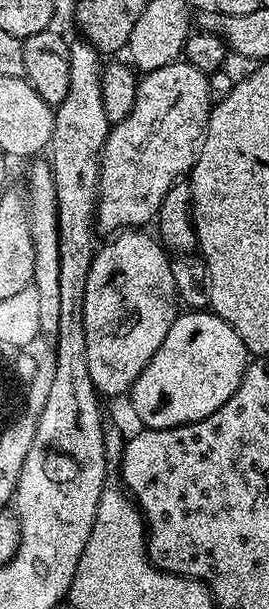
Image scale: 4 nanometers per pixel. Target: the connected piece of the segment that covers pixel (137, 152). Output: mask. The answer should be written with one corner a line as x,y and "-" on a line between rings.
175,62
168,66
160,66
160,70
152,70
145,73
139,79
138,89
136,90
136,102
132,102
132,114
124,118
124,122
113,125
106,139
106,145
102,151
102,161
100,162
100,182
98,183
98,210
96,213
96,228
99,233
110,232
106,234
117,234
123,230
138,230
146,223
153,221
160,210
160,202
164,202
164,194
172,190
172,186
180,179
183,179
193,168
194,164
200,158
200,150
204,150
204,138
206,137
206,127
210,121
210,110
212,101
210,91
208,90
209,75
202,73
194,65
187,62

